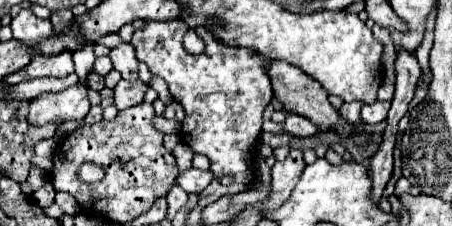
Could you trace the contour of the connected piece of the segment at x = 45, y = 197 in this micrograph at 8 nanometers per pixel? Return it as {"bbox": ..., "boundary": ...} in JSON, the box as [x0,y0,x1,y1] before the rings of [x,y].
{"bbox":[33,182,55,208],"boundary":[[[47,182],[43,188],[39,188],[35,194],[33,194],[33,200],[41,206],[41,208],[47,208],[55,202],[55,188],[51,186],[51,182]]]}

